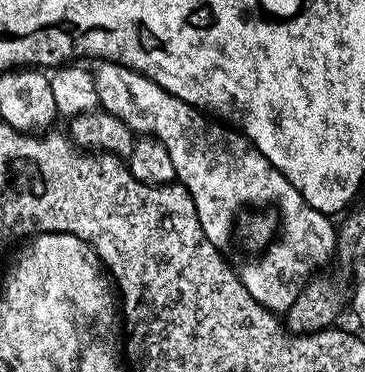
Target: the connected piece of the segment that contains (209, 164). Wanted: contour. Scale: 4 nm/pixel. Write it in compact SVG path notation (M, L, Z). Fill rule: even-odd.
M101 60L97 69L94 69L96 83L96 100L99 108L105 113L116 116L122 123L129 126L136 135L157 137L170 151L170 160L174 162L176 181L186 187L190 199L194 199L194 207L198 207L198 223L202 223L204 238L214 247L224 247L231 237L234 237L234 221L232 213L239 211L243 205L256 205L252 207L268 207L264 205L277 205L280 208L278 221L282 228L278 233L278 243L273 243L259 254L257 261L249 265L239 266L238 272L244 282L246 291L258 299L266 308L277 315L284 315L298 299L310 277L319 265L324 265L328 260L337 256L336 236L337 226L329 214L318 211L302 199L302 195L292 184L284 178L252 145L252 142L243 133L211 116L205 115L193 105L186 104L182 99L170 95L158 83L154 83L146 75L128 69L117 61Z

